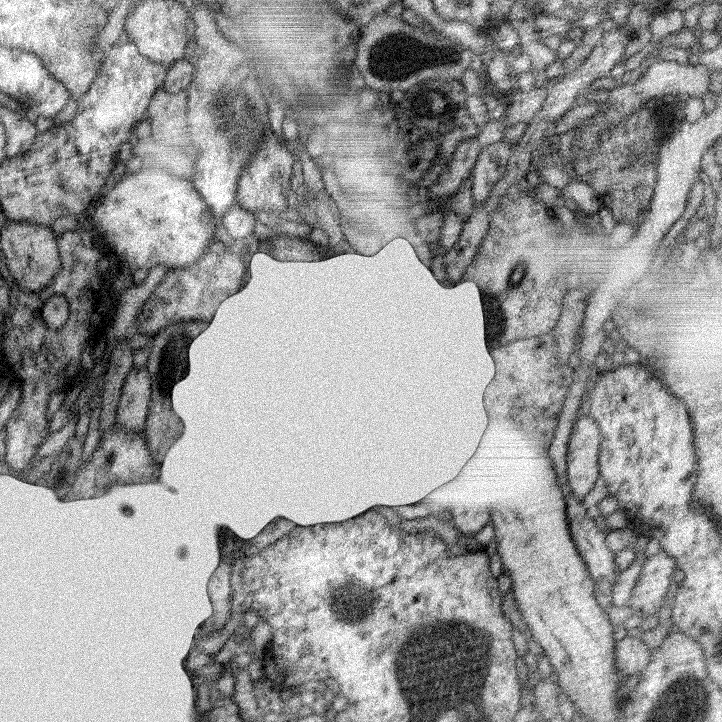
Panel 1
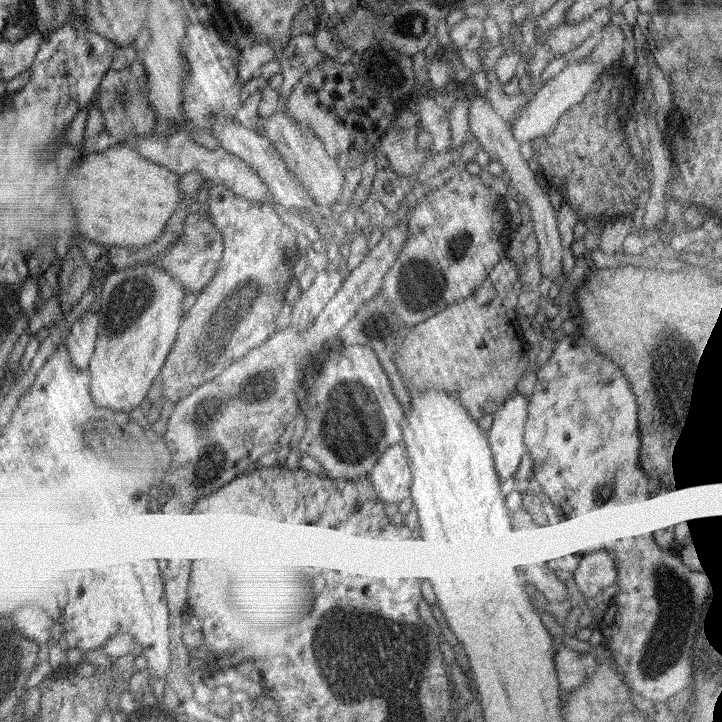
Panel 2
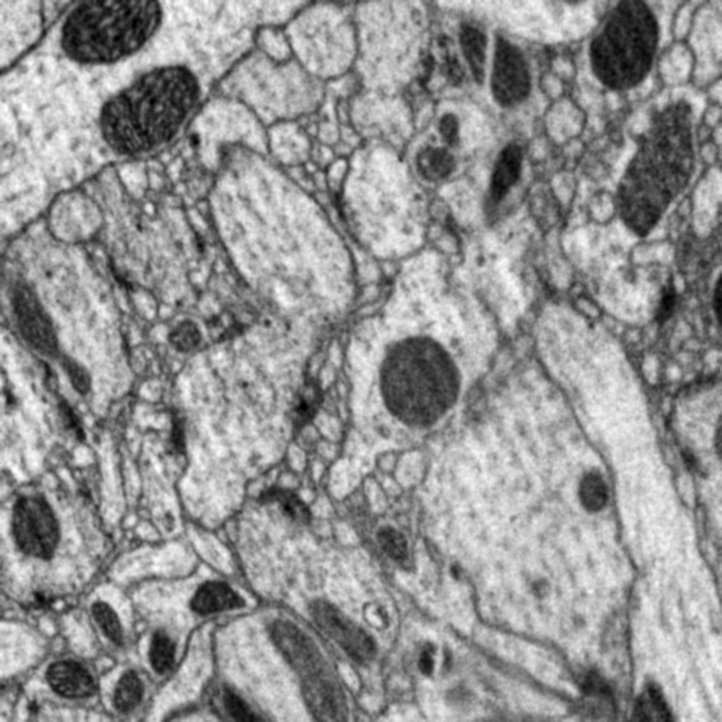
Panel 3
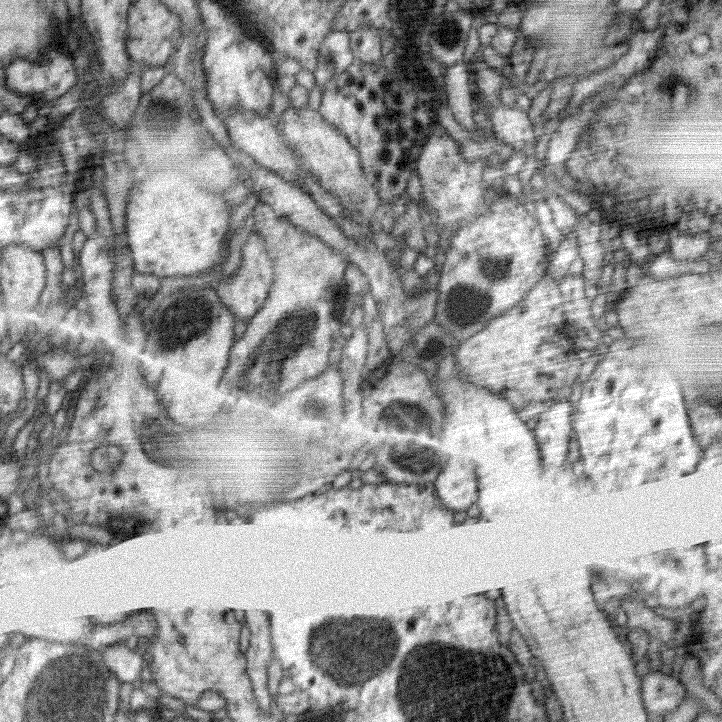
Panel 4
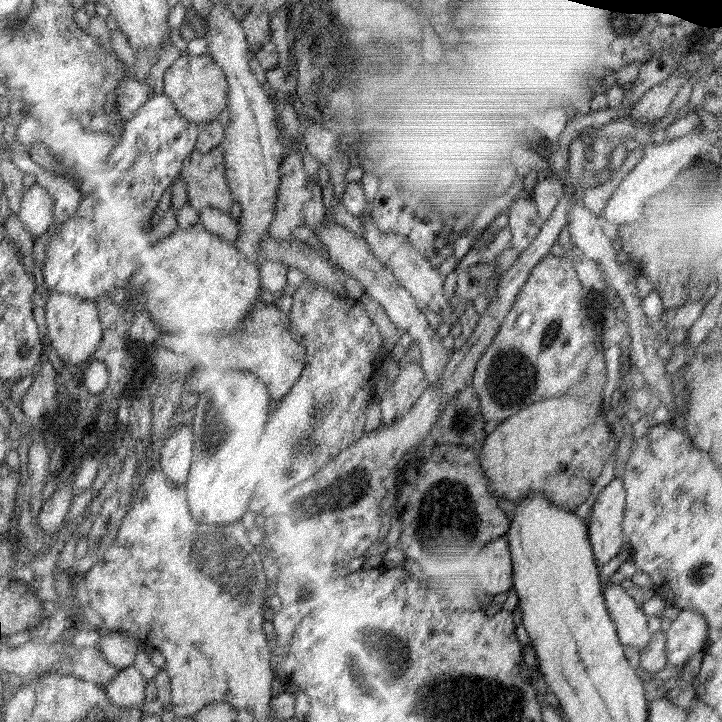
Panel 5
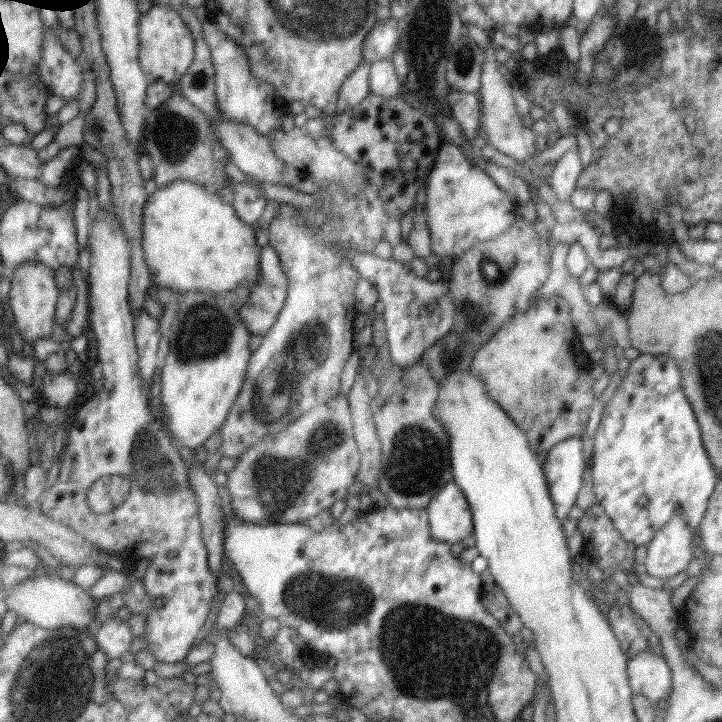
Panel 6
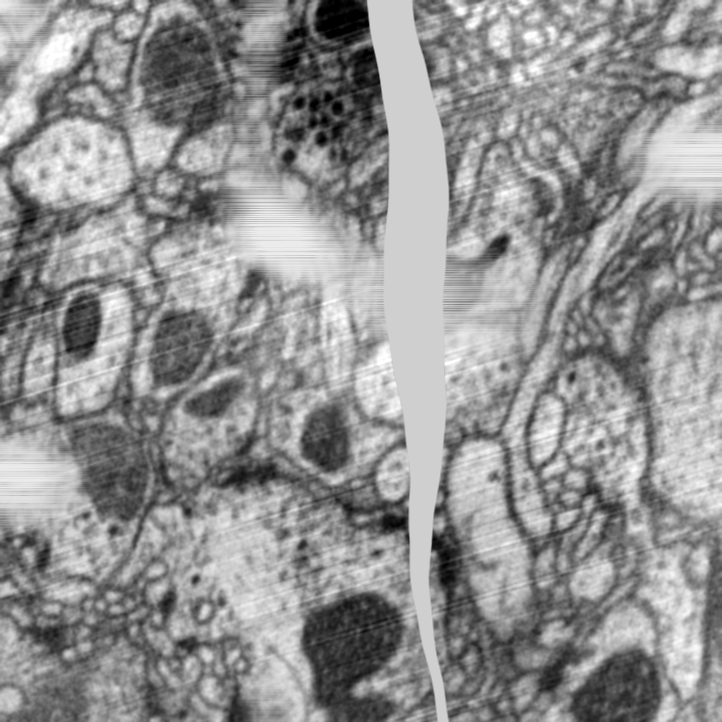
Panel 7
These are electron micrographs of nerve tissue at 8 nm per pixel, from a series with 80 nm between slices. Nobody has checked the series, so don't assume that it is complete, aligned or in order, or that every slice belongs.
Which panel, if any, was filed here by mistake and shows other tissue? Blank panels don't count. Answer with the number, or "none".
3

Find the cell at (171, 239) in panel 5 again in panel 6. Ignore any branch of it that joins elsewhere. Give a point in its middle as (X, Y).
(193, 242)

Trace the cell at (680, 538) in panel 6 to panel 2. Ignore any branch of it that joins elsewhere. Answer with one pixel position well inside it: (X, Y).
(597, 571)

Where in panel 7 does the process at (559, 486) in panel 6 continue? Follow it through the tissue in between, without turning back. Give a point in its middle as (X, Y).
(546, 424)

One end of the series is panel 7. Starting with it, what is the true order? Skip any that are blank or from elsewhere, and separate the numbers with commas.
7, 1, 5, 2, 4, 6

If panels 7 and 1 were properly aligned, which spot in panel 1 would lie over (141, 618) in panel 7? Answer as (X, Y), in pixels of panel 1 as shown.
(238, 663)

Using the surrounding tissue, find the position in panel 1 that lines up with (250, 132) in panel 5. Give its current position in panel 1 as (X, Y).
(213, 77)

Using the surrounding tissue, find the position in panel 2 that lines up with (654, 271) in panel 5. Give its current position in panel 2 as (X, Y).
(567, 184)

